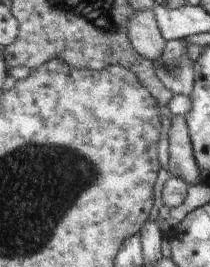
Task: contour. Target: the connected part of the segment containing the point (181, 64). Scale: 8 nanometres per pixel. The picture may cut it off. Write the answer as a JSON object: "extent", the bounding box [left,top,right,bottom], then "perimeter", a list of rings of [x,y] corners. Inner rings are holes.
{"extent":[153,39,194,95],"perimeter":[[[180,39],[167,41],[160,58],[153,62],[156,78],[172,94],[186,95],[192,92],[194,84],[194,61],[187,55],[187,46]]]}

